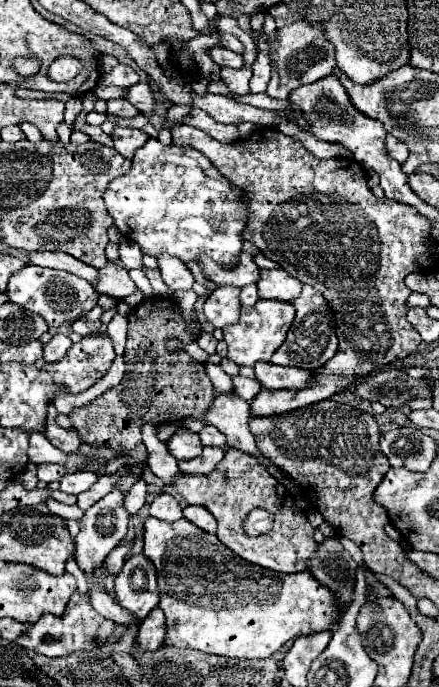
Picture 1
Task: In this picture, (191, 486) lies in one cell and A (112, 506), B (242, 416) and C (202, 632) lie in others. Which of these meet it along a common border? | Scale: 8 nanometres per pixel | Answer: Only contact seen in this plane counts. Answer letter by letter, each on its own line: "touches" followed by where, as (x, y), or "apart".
A: apart
B: touches (242, 451)
C: touches (254, 562)

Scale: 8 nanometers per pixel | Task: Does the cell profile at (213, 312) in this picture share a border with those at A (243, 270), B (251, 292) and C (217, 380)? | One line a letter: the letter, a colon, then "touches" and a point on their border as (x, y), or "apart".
A: touches (231, 285)
B: touches (238, 298)
C: apart

